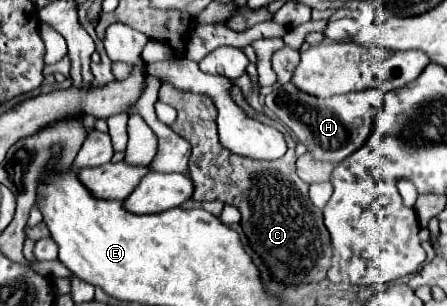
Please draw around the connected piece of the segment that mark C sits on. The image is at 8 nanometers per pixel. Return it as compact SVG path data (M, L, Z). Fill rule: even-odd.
M162 84L160 100L178 110L178 118L170 128L192 146L188 160L188 172L196 186L192 198L196 202L220 200L240 210L242 230L248 236L252 250L270 270L272 280L286 286L324 280L332 258L330 234L324 226L322 212L314 208L308 198L308 184L302 182L296 174L296 142L292 140L290 132L280 124L278 130L284 134L288 144L288 152L282 158L270 162L250 160L238 154L230 154L230 150L218 142L218 110L210 96L196 96L176 90L170 84Z

